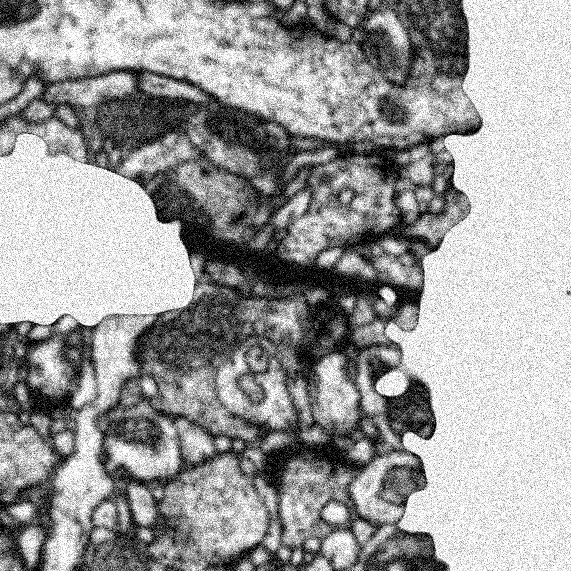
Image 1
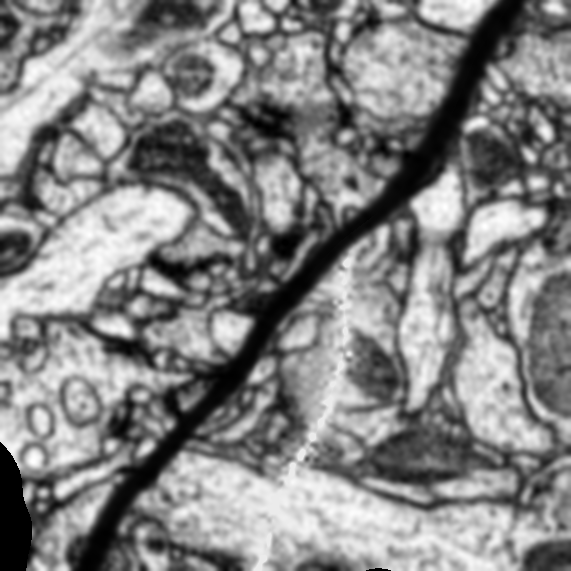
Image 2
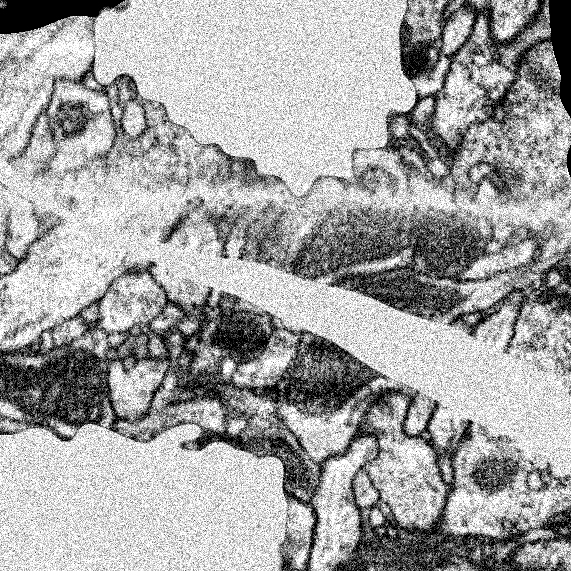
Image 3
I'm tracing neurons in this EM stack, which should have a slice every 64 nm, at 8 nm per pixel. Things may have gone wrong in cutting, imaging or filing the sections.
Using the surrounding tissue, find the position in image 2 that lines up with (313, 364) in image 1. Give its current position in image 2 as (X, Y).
(295, 213)

